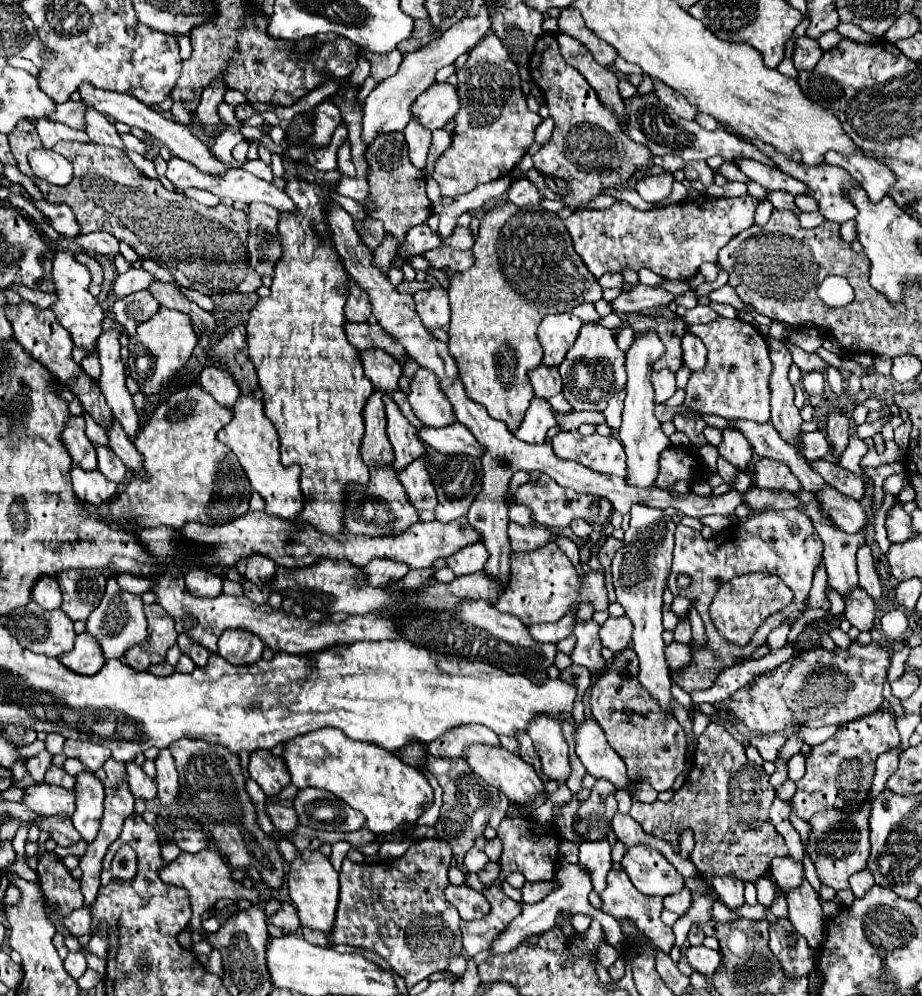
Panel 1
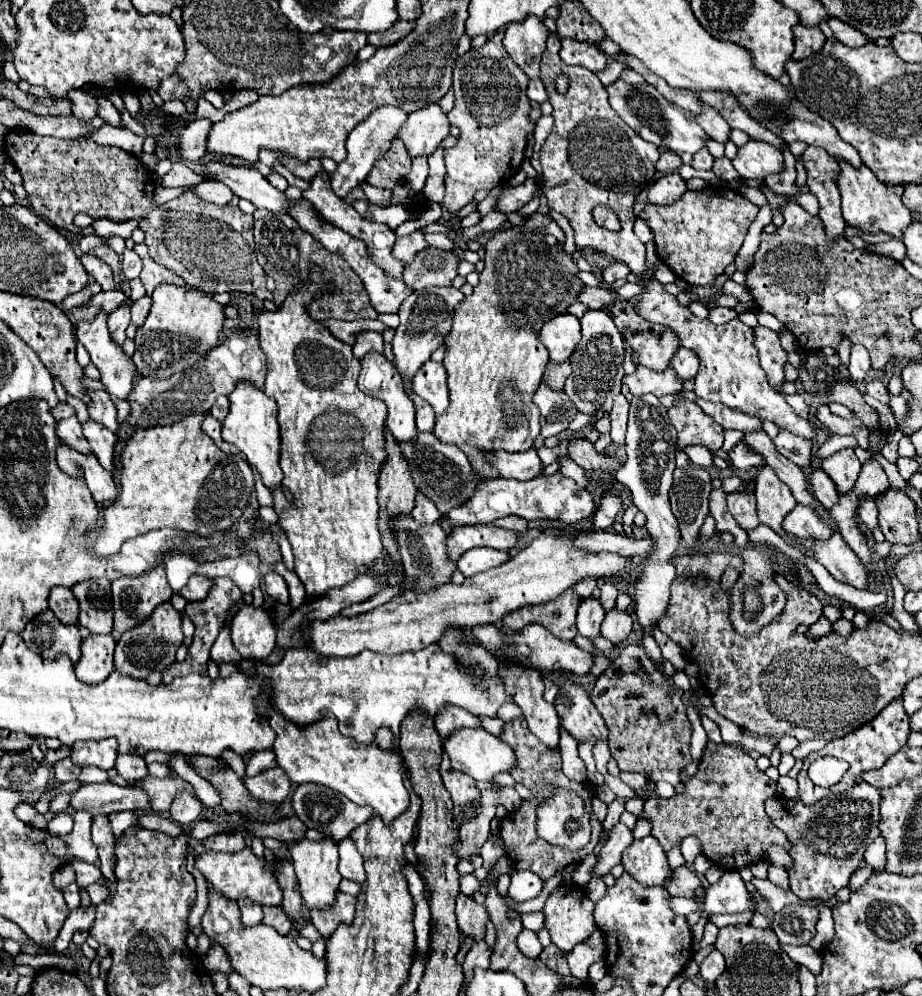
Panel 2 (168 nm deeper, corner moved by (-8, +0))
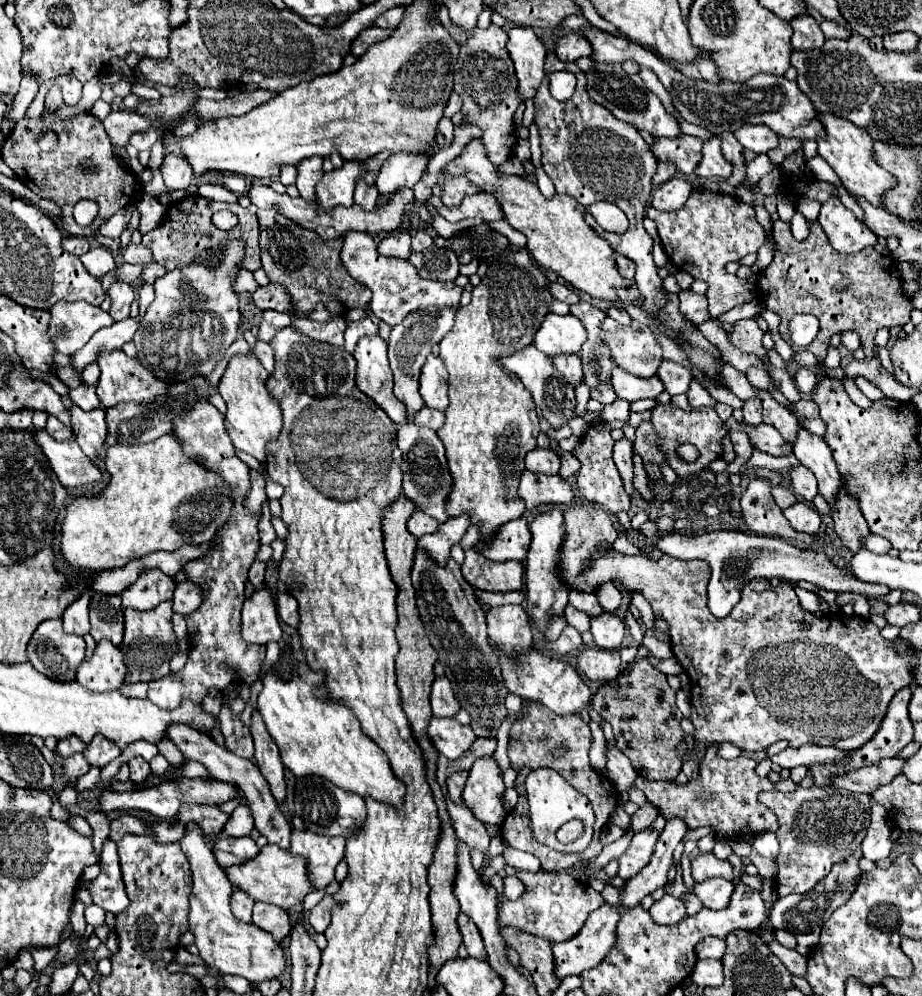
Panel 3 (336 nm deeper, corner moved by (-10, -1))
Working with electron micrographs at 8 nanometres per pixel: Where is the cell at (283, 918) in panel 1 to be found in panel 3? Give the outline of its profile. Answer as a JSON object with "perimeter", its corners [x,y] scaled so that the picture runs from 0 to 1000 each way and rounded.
{"perimeter":[[[277,907],[274,927],[281,933],[292,935],[300,947],[305,947],[313,939],[313,921],[311,921],[311,915],[307,915],[305,911],[290,909],[290,907]]]}

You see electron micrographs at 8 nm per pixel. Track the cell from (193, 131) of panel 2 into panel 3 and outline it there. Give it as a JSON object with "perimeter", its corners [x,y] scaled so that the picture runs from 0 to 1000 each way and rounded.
{"perimeter":[[[181,156],[175,166],[175,174],[181,190],[203,190],[209,180],[207,166],[198,156]]]}

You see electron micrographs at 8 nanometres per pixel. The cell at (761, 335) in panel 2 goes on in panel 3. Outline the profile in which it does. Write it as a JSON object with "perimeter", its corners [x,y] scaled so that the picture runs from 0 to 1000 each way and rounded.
{"perimeter":[[[802,322],[795,326],[793,344],[808,354],[832,358],[832,350],[828,348],[828,332],[823,330],[821,322]]]}

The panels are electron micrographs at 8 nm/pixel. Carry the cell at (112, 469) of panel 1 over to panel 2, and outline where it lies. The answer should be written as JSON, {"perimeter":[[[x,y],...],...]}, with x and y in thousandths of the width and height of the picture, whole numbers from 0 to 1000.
{"perimeter":[[[94,422],[90,426],[90,436],[94,440],[94,444],[99,446],[99,452],[103,456],[103,460],[107,462],[107,466],[123,474],[125,472],[125,466],[123,466],[123,456],[125,456],[125,444],[127,444],[127,438],[116,432],[114,428],[110,428],[107,424],[101,424],[101,422]]]}

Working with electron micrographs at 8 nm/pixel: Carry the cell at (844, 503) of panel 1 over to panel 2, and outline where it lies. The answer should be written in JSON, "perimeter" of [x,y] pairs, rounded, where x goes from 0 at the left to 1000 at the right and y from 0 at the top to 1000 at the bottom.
{"perimeter":[[[882,472],[882,474],[880,474],[880,478],[877,478],[877,492],[880,492],[880,496],[882,496],[895,510],[901,510],[901,508],[910,502],[908,492],[903,490],[903,484],[899,482],[899,478],[897,478],[893,472]]]}

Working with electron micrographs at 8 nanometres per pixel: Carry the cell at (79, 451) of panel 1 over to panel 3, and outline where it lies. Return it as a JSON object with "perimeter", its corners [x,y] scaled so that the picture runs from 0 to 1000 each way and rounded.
{"perimeter":[[[53,417],[49,433],[51,433],[57,441],[62,441],[62,443],[68,443],[68,441],[77,441],[77,439],[79,439],[79,431],[73,429],[73,427],[68,427],[68,425],[66,425],[62,419],[57,419],[57,417]]]}

